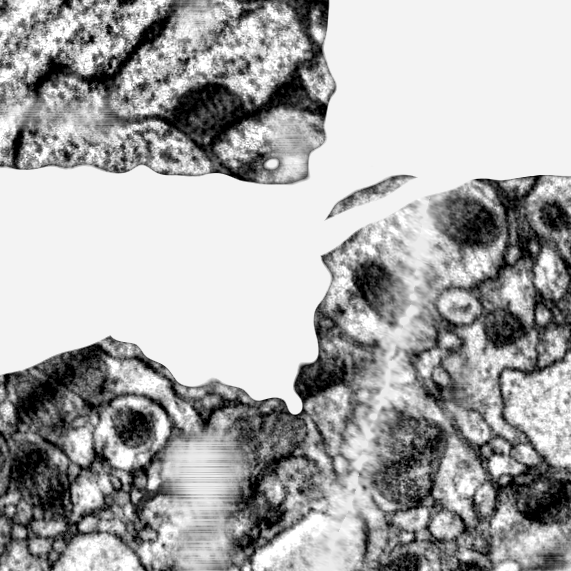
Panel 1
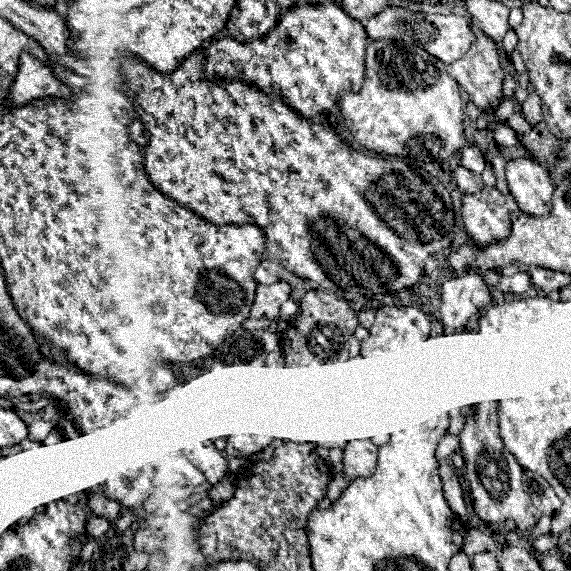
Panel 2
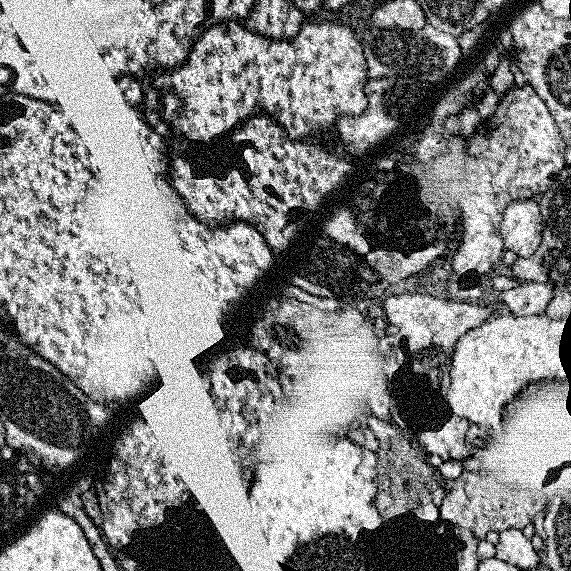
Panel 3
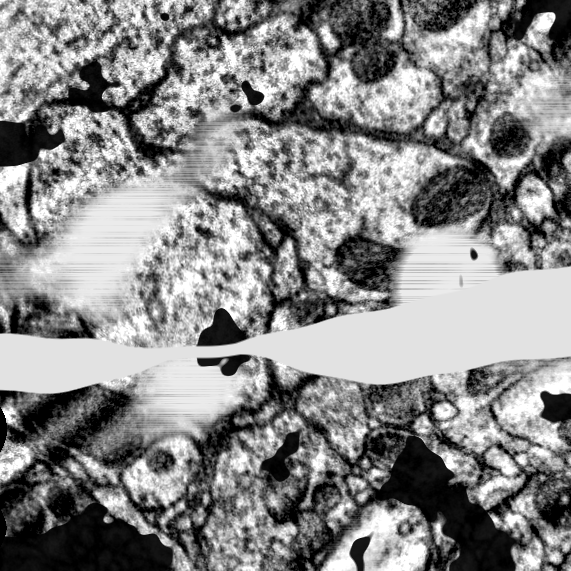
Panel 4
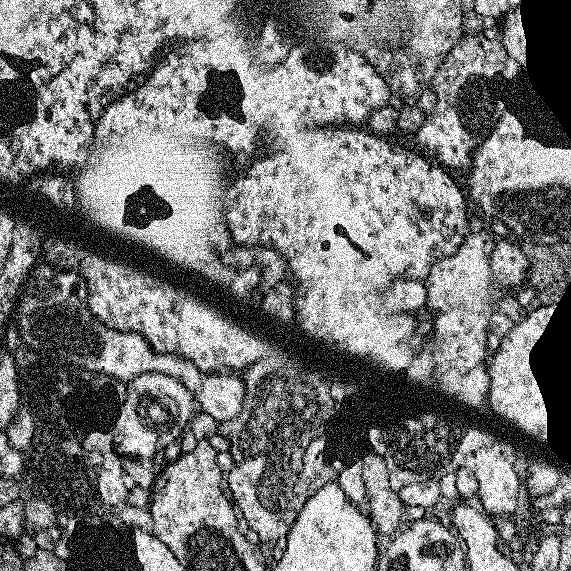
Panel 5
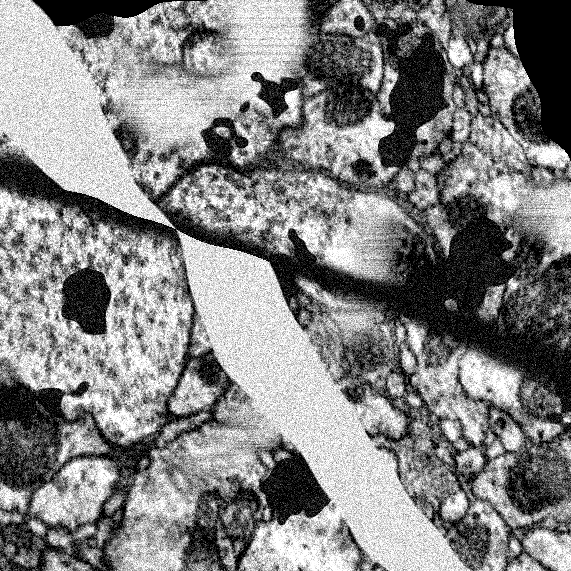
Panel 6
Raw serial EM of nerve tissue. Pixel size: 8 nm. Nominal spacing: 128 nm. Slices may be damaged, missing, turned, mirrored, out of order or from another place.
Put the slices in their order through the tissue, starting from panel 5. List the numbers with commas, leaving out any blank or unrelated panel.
5, 1, 4, 6, 3, 2

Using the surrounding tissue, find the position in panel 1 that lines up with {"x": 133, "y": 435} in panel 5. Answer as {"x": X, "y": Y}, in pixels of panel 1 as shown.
{"x": 112, "y": 452}

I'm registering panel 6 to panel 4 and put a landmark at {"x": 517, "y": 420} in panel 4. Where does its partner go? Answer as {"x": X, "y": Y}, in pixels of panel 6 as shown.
{"x": 485, "y": 374}

